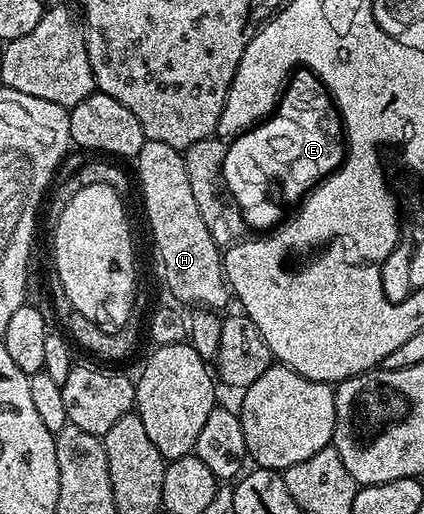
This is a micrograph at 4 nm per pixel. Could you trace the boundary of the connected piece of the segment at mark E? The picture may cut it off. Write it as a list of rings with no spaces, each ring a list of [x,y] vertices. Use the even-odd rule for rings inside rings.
[[[296,69],[286,81],[272,114],[234,137],[223,163],[223,181],[254,231],[274,229],[286,215],[283,203],[296,205],[342,164],[345,132],[334,101],[311,69]]]

